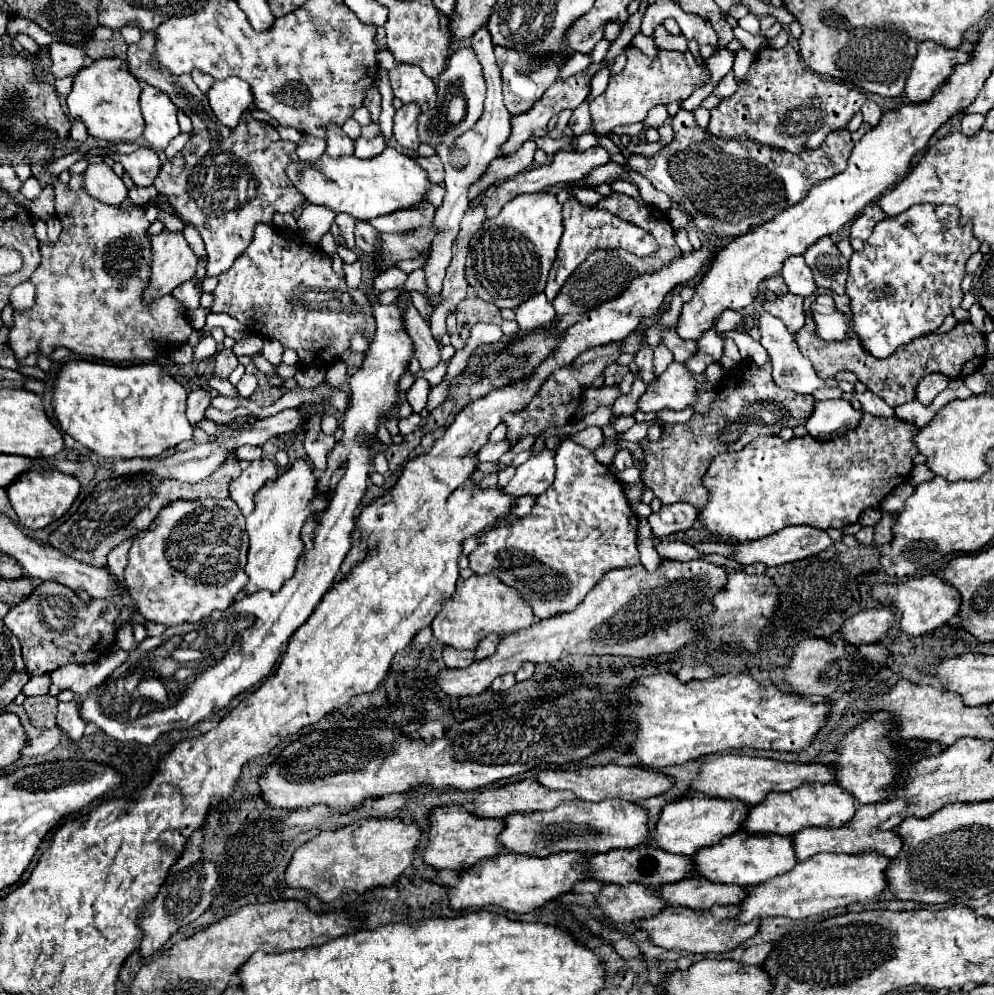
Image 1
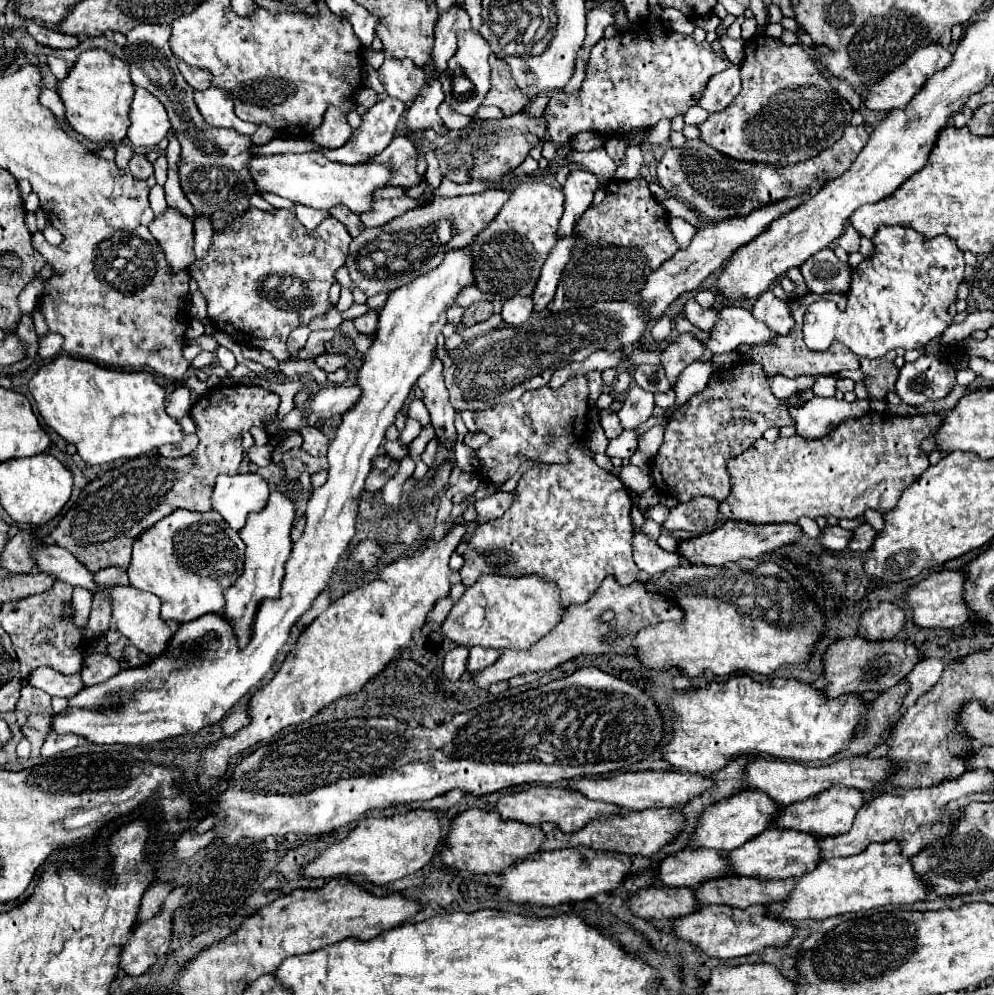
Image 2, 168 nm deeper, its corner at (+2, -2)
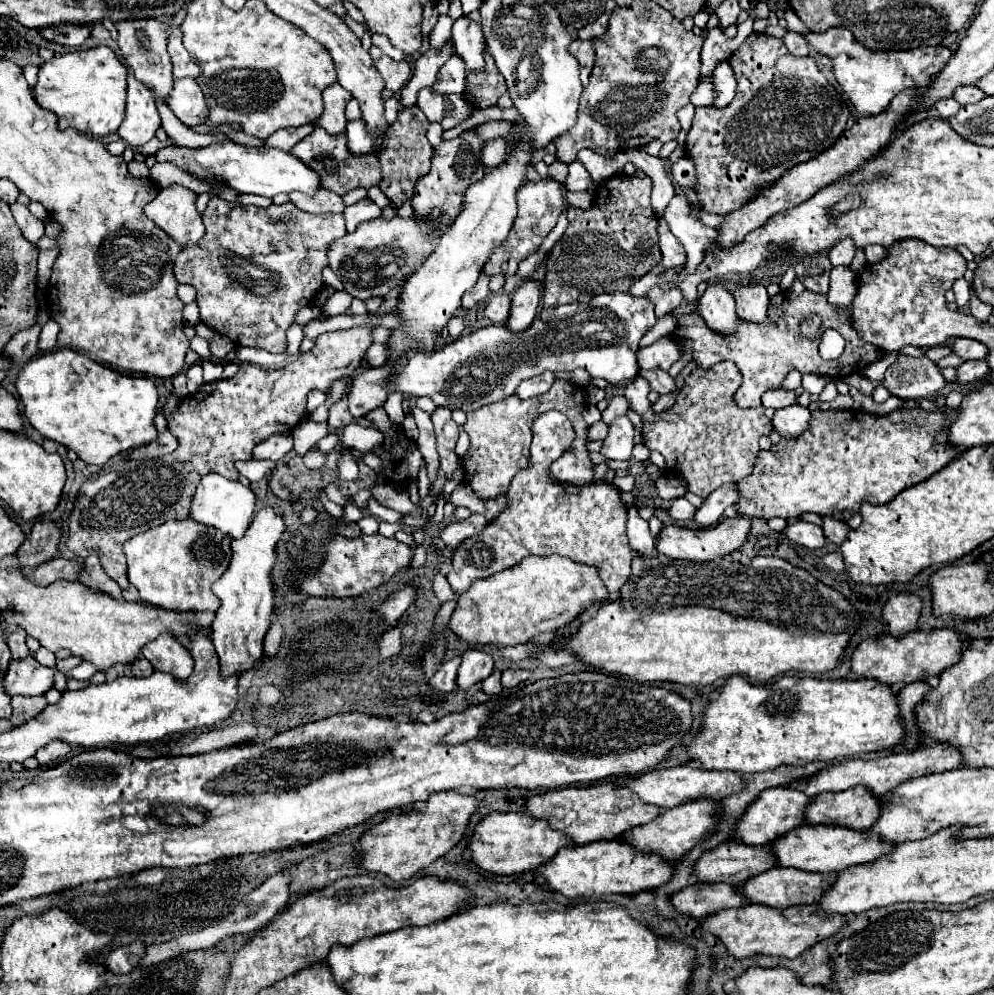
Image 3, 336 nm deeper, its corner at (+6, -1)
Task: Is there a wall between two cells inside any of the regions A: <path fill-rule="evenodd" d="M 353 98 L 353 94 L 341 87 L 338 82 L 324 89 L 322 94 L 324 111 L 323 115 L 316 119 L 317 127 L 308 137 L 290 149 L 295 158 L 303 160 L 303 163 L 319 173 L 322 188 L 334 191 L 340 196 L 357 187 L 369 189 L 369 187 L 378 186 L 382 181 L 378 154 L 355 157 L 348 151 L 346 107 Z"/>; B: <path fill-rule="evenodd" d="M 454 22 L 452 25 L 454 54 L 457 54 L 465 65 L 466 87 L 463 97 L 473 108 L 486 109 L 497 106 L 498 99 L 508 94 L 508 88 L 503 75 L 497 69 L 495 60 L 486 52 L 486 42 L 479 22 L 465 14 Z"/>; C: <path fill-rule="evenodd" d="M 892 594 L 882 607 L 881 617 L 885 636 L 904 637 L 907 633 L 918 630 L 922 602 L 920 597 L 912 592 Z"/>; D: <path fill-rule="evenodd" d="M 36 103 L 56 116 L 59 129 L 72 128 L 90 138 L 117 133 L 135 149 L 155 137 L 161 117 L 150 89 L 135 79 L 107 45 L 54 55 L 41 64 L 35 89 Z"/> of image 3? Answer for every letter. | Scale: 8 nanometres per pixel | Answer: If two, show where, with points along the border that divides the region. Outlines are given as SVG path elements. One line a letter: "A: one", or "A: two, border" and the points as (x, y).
A: two, border (316, 128), (320, 126), (328, 134), (345, 134)
B: two, border (486, 52), (483, 55), (485, 62), (482, 69), (470, 72), (466, 76)
C: one
D: two, border (128, 71), (124, 115), (116, 130), (117, 132)

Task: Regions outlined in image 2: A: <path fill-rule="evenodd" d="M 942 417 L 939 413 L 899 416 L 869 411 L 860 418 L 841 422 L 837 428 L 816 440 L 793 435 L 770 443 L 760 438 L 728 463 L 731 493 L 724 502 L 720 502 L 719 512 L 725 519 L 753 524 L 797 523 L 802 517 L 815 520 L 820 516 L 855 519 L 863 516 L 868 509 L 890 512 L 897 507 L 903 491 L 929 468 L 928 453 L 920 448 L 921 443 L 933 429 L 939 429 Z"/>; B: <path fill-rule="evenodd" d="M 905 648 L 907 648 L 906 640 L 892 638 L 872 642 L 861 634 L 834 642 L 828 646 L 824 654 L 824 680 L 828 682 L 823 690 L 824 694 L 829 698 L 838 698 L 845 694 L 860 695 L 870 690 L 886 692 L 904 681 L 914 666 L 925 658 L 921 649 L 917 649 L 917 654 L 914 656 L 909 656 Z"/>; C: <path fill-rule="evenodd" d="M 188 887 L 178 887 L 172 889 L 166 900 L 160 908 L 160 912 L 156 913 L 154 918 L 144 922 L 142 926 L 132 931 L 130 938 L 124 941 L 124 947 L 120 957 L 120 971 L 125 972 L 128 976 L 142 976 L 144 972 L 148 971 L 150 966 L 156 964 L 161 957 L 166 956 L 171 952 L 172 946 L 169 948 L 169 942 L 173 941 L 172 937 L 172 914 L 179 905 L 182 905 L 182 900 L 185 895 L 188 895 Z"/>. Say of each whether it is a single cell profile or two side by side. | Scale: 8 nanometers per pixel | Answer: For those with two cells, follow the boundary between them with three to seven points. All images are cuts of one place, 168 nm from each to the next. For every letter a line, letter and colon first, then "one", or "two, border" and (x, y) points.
A: one
B: one
C: one

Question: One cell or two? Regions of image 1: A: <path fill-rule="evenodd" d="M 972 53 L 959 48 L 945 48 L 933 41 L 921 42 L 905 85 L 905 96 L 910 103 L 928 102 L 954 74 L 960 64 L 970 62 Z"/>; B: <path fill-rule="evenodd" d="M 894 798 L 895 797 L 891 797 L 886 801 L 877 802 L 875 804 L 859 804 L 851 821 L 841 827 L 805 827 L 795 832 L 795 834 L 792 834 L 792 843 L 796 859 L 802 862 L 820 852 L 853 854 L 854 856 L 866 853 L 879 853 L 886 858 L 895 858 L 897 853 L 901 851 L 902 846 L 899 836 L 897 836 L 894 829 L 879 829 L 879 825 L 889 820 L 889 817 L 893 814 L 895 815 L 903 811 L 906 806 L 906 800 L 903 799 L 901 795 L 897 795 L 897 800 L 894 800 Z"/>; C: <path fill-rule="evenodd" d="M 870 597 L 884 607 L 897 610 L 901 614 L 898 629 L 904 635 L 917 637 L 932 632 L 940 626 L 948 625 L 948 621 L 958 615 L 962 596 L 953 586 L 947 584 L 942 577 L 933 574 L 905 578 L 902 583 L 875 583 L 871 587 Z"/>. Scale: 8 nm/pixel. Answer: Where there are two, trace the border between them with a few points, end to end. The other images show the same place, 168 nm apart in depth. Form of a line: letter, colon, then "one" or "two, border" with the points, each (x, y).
A: one
B: one
C: one

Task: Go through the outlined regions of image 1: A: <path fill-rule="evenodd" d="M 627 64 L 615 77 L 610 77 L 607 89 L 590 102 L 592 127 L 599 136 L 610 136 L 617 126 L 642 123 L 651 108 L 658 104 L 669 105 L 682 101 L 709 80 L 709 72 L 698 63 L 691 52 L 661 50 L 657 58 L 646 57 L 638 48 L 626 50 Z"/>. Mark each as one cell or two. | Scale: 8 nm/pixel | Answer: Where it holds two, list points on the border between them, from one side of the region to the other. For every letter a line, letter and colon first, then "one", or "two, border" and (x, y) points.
A: one

